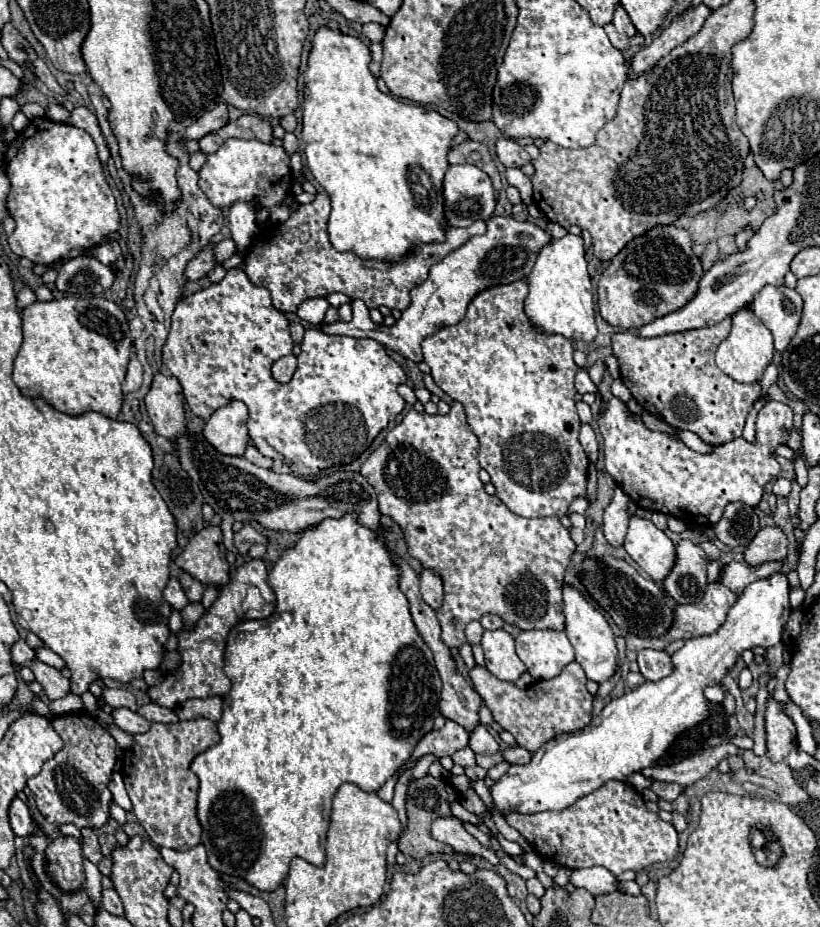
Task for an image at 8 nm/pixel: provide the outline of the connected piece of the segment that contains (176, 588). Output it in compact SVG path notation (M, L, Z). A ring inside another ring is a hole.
M170 578L166 590L164 590L164 600L174 608L174 610L182 610L188 604L186 594L180 588L180 582L176 578Z

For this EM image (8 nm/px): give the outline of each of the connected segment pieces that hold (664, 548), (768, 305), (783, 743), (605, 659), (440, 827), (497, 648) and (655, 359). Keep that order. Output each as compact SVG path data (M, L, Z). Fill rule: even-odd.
M630 516L624 548L632 560L654 580L664 580L674 566L674 544L648 518Z
M764 286L752 300L752 310L772 332L776 352L784 352L800 324L800 294L786 286Z
M770 698L766 706L766 742L772 762L780 762L796 746L796 726L784 712L782 702Z
M564 584L562 592L564 592L566 634L568 634L568 640L574 646L576 662L584 668L588 680L594 680L594 682L600 684L616 672L618 650L616 650L616 642L614 642L614 632L612 632L608 620L604 618L604 614L600 612L600 608L592 600L588 600L578 588L574 588L570 584Z
M454 816L448 818L438 818L432 824L432 836L436 840L442 840L446 844L450 844L456 854L470 854L470 856L482 856L486 858L490 864L498 864L498 858L494 854L494 850L488 850L486 846L482 846L472 834L468 834L462 826L462 822Z
M504 630L484 632L480 646L484 648L486 668L500 680L516 682L526 672L526 666L522 664L514 650L514 638L508 632Z
M730 318L714 326L642 338L634 332L612 336L614 356L620 362L620 378L636 402L672 428L698 434L706 444L718 446L742 436L746 418L762 394L760 382L740 384L726 376L714 362L718 344L730 334Z

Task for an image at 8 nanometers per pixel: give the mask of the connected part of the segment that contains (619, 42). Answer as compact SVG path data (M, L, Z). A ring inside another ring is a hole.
M606 24L606 26L604 26L604 30L606 30L606 34L608 34L608 38L610 38L612 46L616 46L618 50L626 50L626 48L630 46L630 44L628 44L628 36L626 36L626 34L616 32L616 28L614 28L612 24Z

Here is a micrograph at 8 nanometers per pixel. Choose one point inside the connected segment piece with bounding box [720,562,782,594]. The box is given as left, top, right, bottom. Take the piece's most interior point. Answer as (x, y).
(736, 576)

